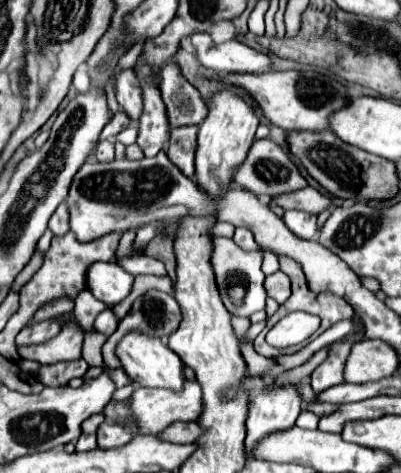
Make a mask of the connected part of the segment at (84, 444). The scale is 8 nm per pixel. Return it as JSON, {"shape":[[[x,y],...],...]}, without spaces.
{"shape":[[[82,433],[78,443],[76,443],[76,451],[90,451],[90,449],[96,449],[96,435],[94,433]]]}

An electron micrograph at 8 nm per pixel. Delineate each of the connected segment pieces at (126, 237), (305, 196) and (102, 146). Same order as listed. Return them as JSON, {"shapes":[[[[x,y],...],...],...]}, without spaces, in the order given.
{"shapes":[[[[136,231],[122,233],[120,245],[116,249],[116,261],[120,261],[122,257],[132,257],[134,255],[134,237],[136,237]]],[[[306,187],[306,189],[294,191],[294,193],[274,197],[274,201],[284,209],[300,209],[300,211],[308,211],[314,215],[322,213],[324,209],[328,209],[332,205],[332,199],[322,195],[314,187]]],[[[100,141],[96,147],[96,159],[100,162],[110,162],[114,159],[114,143],[112,141]]]]}

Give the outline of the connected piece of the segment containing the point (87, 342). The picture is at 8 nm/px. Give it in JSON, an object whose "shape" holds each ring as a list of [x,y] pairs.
{"shape":[[[97,331],[84,334],[82,358],[88,363],[89,367],[102,367],[103,358],[101,354],[101,348],[106,339],[107,337],[105,335],[102,335]]]}

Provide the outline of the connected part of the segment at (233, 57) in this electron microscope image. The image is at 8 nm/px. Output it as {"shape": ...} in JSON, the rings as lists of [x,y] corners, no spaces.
{"shape":[[[194,33],[190,41],[200,65],[214,73],[264,73],[270,67],[264,53],[236,39],[214,43],[208,33]]]}

